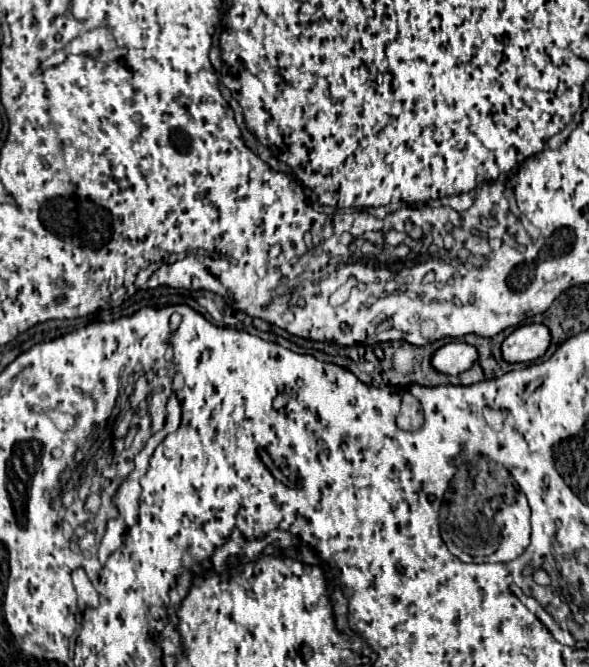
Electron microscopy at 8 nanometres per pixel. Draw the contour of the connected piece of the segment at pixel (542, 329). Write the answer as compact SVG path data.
M531 323L517 327L501 345L503 359L507 363L525 363L525 361L535 361L545 355L549 347L551 335L547 333L545 325Z

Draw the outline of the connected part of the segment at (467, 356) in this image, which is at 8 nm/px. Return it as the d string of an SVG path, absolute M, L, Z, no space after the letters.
M453 341L443 345L441 349L435 351L431 365L445 375L459 375L463 371L467 371L477 359L477 351L475 347L461 343L461 341Z

